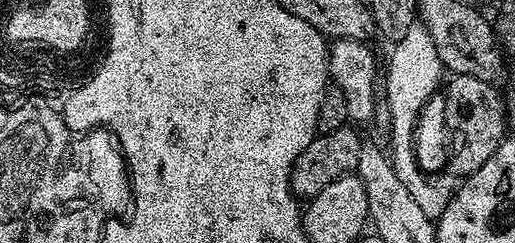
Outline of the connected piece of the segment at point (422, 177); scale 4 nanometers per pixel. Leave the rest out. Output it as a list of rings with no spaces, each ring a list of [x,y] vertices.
[[[415,22],[401,40],[392,45],[393,53],[389,56],[389,74],[384,75],[383,88],[389,91],[389,116],[391,120],[390,134],[393,135],[393,152],[391,163],[395,174],[407,186],[407,190],[416,195],[419,206],[430,218],[443,214],[451,195],[451,188],[445,184],[432,184],[430,177],[421,171],[416,160],[414,148],[414,133],[417,130],[417,120],[426,102],[439,92],[442,87],[443,69],[441,59],[435,50],[435,42],[431,42],[431,34],[424,24]]]

